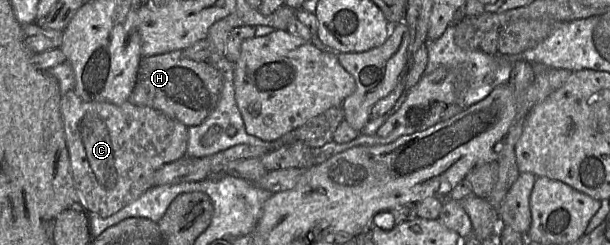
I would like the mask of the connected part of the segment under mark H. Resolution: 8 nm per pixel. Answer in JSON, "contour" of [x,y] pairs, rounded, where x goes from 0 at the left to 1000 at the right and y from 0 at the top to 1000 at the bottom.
{"contour":[[[298,204],[233,233],[213,412],[256,445],[307,518],[328,510],[351,449],[366,351],[362,290],[341,253],[307,237]]]}

